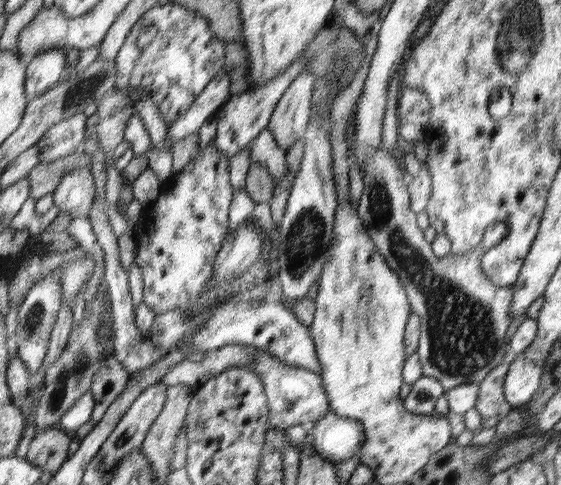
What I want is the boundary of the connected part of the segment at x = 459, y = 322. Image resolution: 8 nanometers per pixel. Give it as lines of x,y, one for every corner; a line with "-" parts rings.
379,143
373,153
365,159
364,189
358,203
358,215
366,231
370,231
370,240
374,242
377,252
404,285
411,311
419,315
421,334
416,353
419,355
422,373
437,379
445,390
465,383
480,383
501,364
509,349
506,331
511,323
509,315
514,290
511,286
494,285
480,267
482,254
508,235
507,225
492,223
486,227
482,241
464,255
456,257
449,253
441,258
436,257
431,250
431,243
425,241
423,231
417,225
417,214
410,209
410,195
402,180
404,173
397,150
388,151

